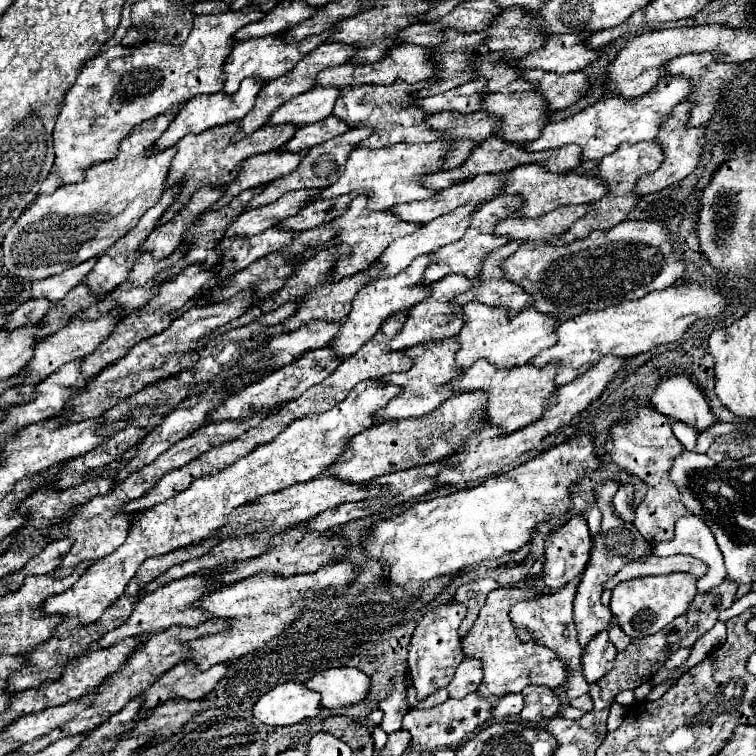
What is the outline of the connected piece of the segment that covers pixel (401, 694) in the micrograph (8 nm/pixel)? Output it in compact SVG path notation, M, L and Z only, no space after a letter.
M407 672L395 678L391 694L379 702L379 708L385 712L383 722L379 724L387 734L401 730L401 720L417 702L415 688L411 688L411 676Z

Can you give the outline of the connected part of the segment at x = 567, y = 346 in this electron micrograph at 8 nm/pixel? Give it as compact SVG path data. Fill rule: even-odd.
M673 284L671 288L665 288L661 292L649 292L639 300L621 302L619 306L609 306L597 312L585 312L581 316L557 324L557 344L535 356L531 364L545 366L557 360L555 384L563 386L579 378L603 356L629 358L659 344L675 342L695 320L717 316L723 312L723 306L725 300L713 288L701 288L699 284Z

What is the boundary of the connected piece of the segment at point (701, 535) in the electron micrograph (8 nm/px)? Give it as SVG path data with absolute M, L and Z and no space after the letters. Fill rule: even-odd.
M693 514L683 516L675 524L675 538L653 548L657 556L671 556L671 554L689 554L699 558L707 564L707 574L697 582L699 592L709 592L725 578L723 556L717 548L717 542L705 522Z

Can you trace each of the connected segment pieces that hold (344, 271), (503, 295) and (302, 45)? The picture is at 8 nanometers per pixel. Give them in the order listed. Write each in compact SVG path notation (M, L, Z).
M357 196L355 200L351 200L349 208L341 216L337 216L335 220L331 220L331 222L327 222L323 226L329 226L329 228L337 230L337 236L333 238L335 244L347 244L347 246L351 246L351 254L339 258L339 262L335 262L335 266L331 268L333 282L365 270L375 258L379 258L379 252L383 252L389 242L393 242L399 236L411 234L411 232L415 232L419 228L417 224L403 222L401 218L397 218L397 216L393 216L389 212L367 210L367 198L365 196Z
M515 240L515 242L509 242L501 248L497 248L491 254L487 254L483 260L481 274L477 276L479 286L455 296L451 302L459 304L459 306L467 304L467 302L481 302L487 306L503 306L513 314L527 308L531 302L531 296L517 284L509 282L501 272L501 262L507 256L511 256L517 248L519 248L519 242Z
M323 32L317 36L307 36L301 42L281 42L279 36L265 36L265 38L253 38L253 40L245 40L245 42L237 42L231 50L231 54L227 56L227 60L223 62L223 94L231 94L235 90L239 90L239 84L243 78L257 78L261 82L273 80L277 76L281 76L283 72L289 72L307 52L315 50L319 44L323 44L327 38L331 36L331 32Z

